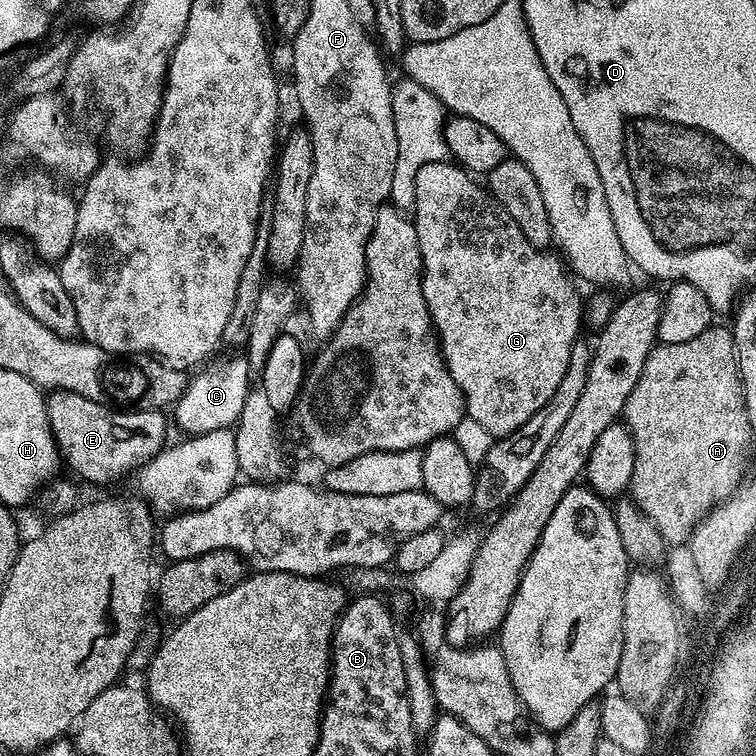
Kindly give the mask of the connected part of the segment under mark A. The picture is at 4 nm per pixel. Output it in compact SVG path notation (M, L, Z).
M710 326L698 338L690 338L690 342L674 342L673 344L657 343L652 352L646 358L642 367L641 377L637 385L631 391L626 400L622 420L627 425L632 435L634 450L634 468L632 483L630 485L630 496L636 504L654 522L654 526L661 532L662 538L668 546L687 545L692 539L694 530L705 520L719 504L724 504L745 483L744 475L748 472L748 455L752 452L752 439L754 433L750 428L750 418L746 408L744 387L740 381L740 364L736 360L736 340L727 327L716 328Z

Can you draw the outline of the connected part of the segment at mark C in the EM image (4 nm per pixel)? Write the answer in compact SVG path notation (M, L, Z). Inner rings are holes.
M244 354L229 356L232 356L229 360L220 360L217 364L209 363L201 367L195 373L197 376L193 375L189 379L182 398L176 400L174 405L176 424L189 437L202 436L219 428L232 428L240 419L242 406L250 391L248 357Z

